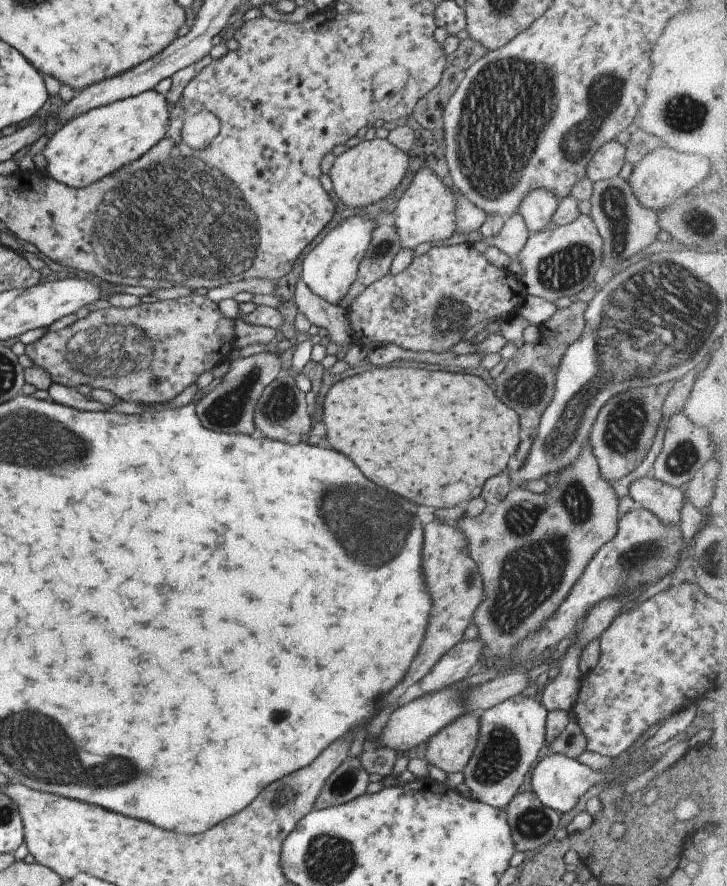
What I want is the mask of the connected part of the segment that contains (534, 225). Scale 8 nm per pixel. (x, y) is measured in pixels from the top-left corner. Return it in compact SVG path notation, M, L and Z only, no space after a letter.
M535 188L523 196L517 213L521 216L528 233L536 233L549 227L551 218L560 204L559 198L543 188Z

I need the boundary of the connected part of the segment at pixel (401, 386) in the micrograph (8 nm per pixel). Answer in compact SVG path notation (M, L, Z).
M366 366L363 374L349 376L343 380L337 380L325 394L323 400L323 412L321 422L325 425L325 438L329 440L329 444L345 454L357 468L359 472L363 472L363 476L367 480L371 480L373 484L387 488L389 492L415 502L415 504L423 504L423 506L431 506L437 509L451 509L458 506L461 502L468 502L473 498L479 497L479 490L483 486L483 482L495 474L500 474L508 469L511 456L515 454L517 446L522 438L517 436L520 430L517 414L513 410L503 406L499 402L499 398L489 390L489 386L471 374L451 374L451 372L429 372L429 370L421 370L421 368L383 368L383 366Z

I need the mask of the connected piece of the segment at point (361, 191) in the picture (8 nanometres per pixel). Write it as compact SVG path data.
M363 139L334 157L328 174L333 185L332 191L341 204L351 208L363 208L367 204L381 202L383 198L392 195L391 191L401 182L403 174L406 174L409 164L407 160L407 154L389 144L386 139Z

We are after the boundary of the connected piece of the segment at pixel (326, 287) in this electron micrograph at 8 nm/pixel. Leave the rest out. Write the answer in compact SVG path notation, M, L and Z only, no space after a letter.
M355 215L341 220L317 244L303 256L303 269L300 278L307 288L325 300L328 304L344 306L349 298L345 297L349 285L357 276L357 268L367 249L371 247L371 232L379 226L379 221L373 221L368 215Z

